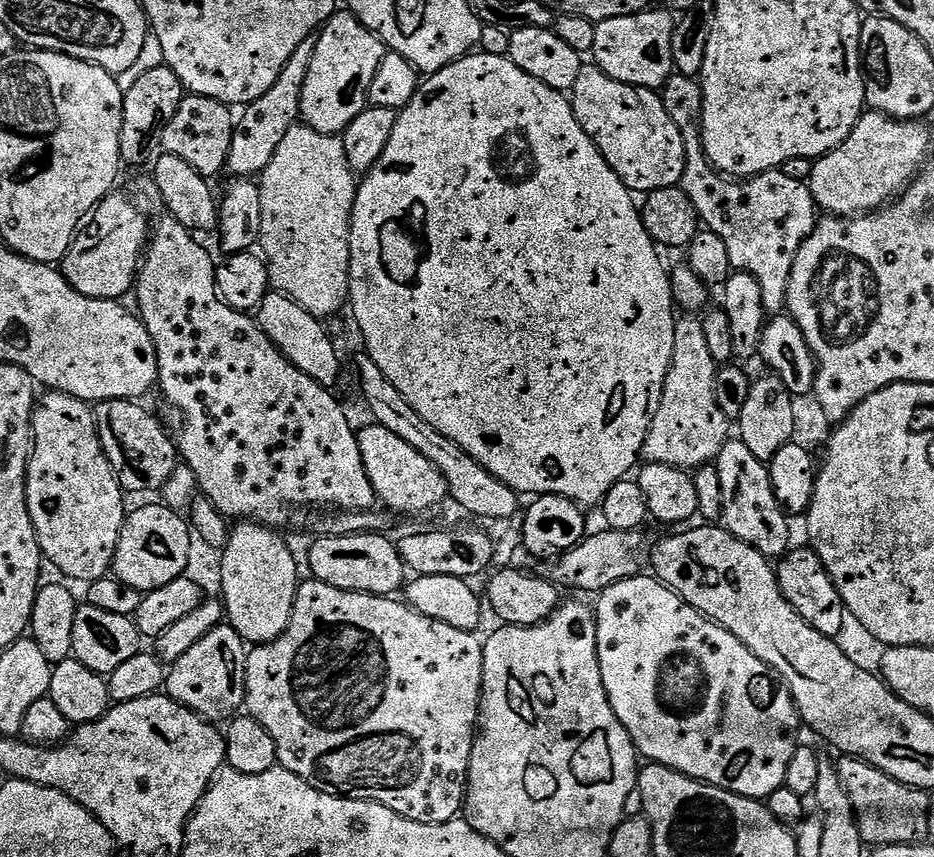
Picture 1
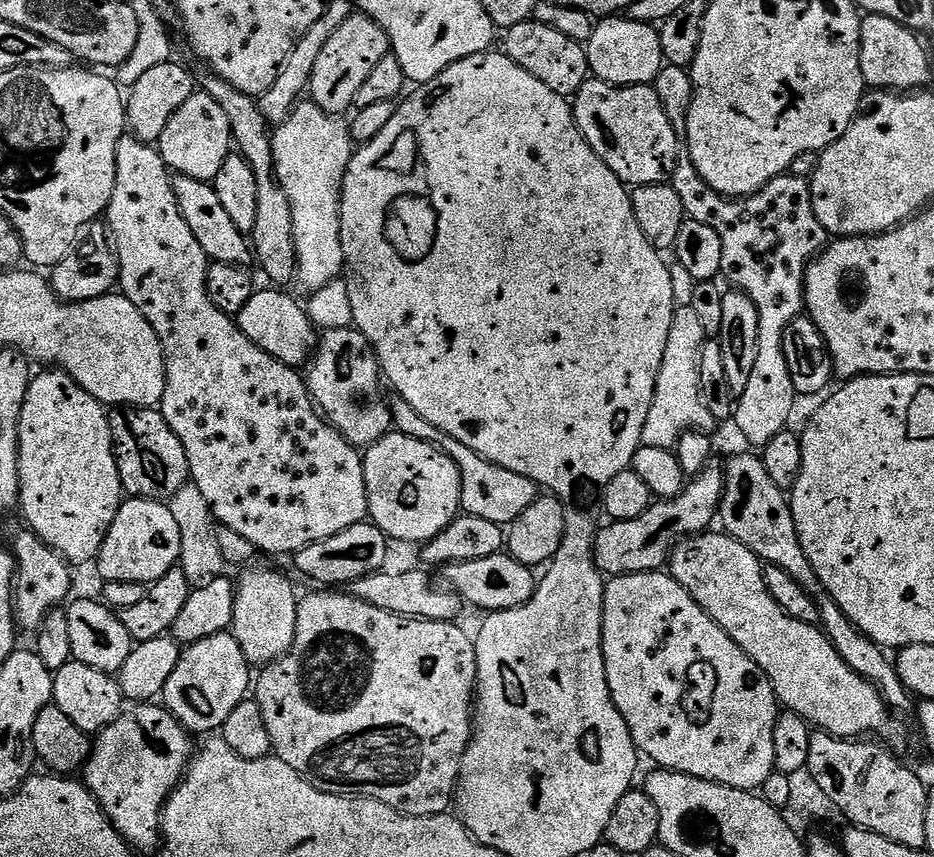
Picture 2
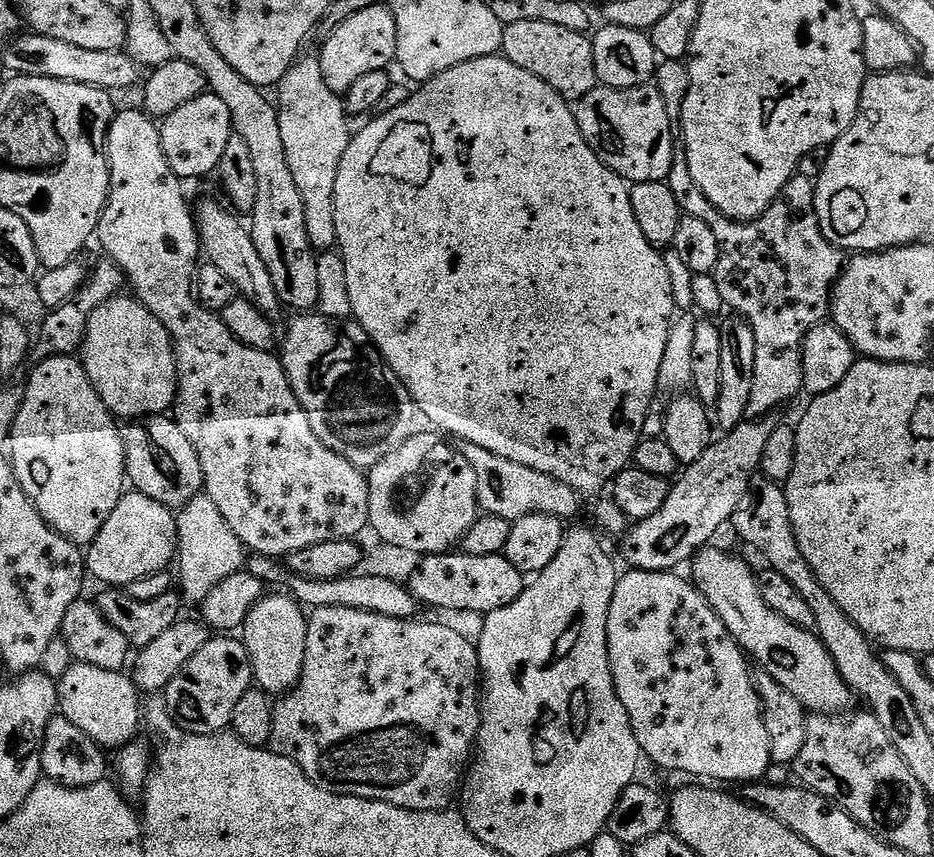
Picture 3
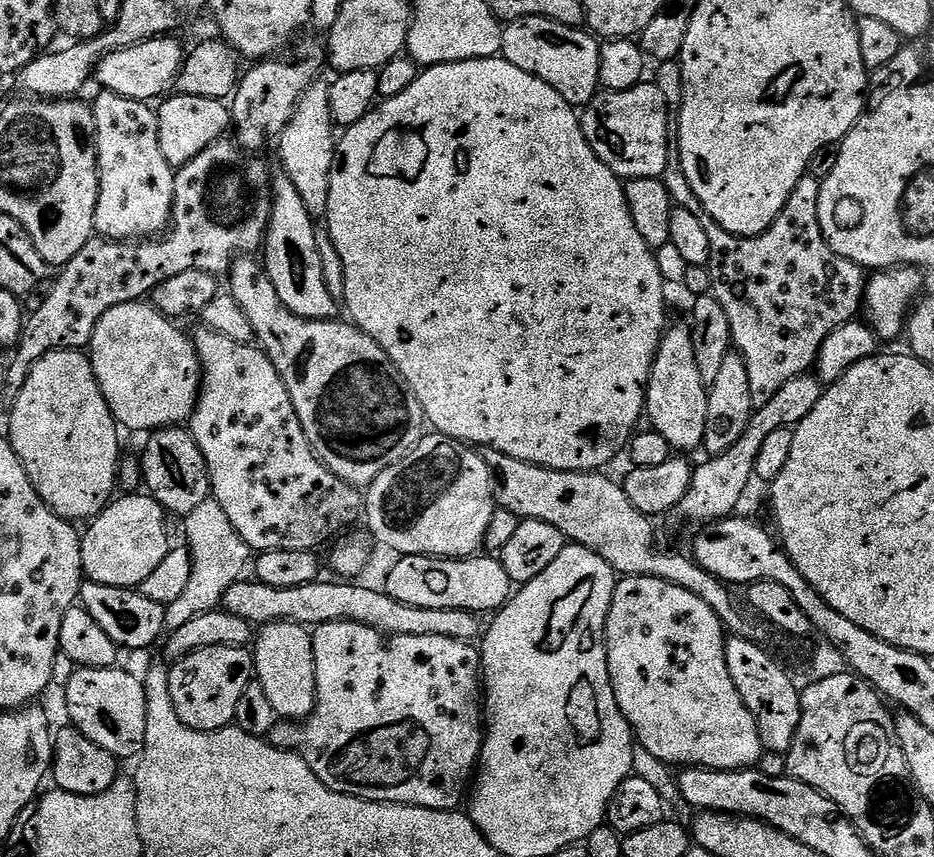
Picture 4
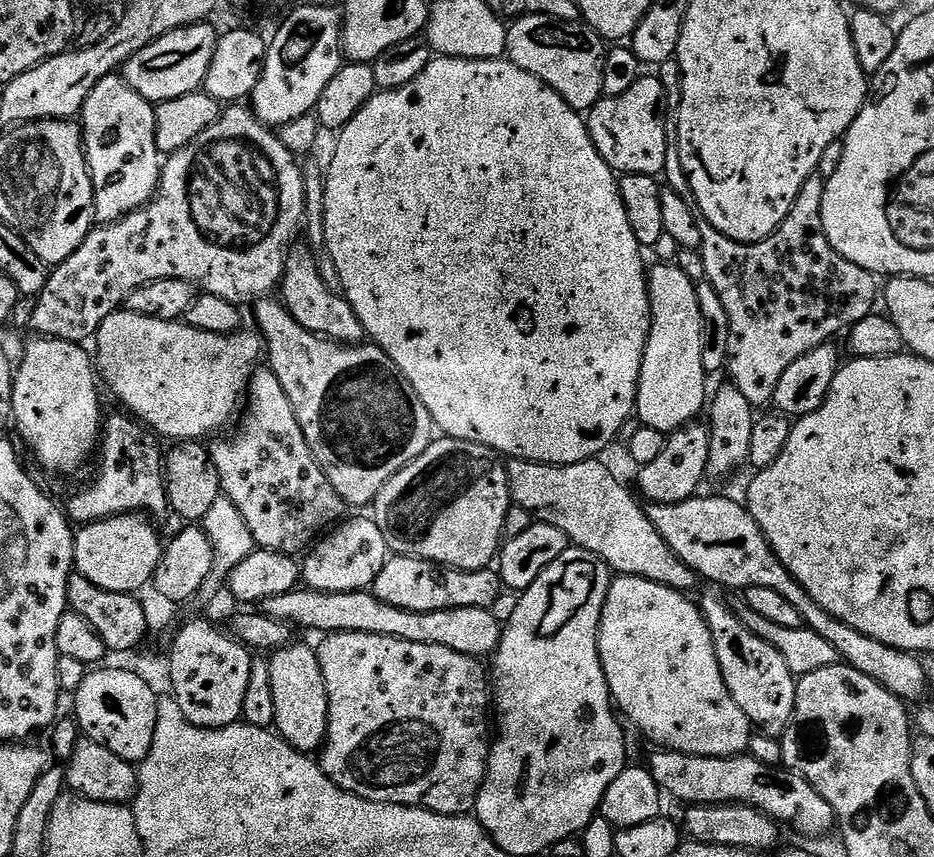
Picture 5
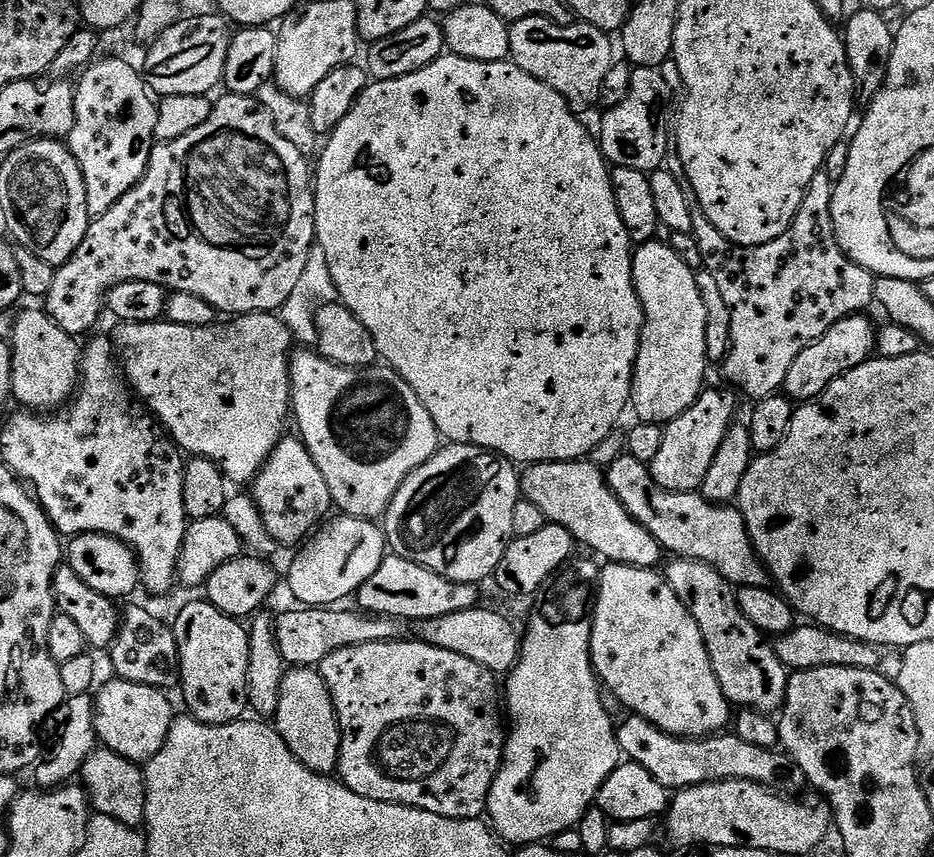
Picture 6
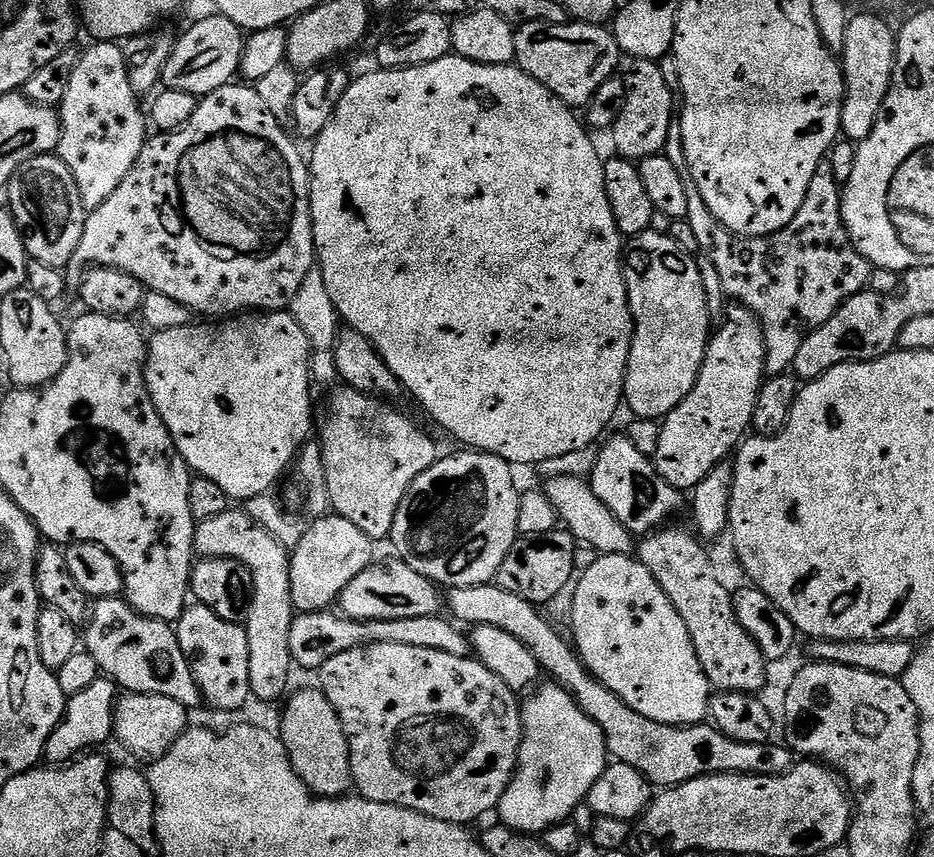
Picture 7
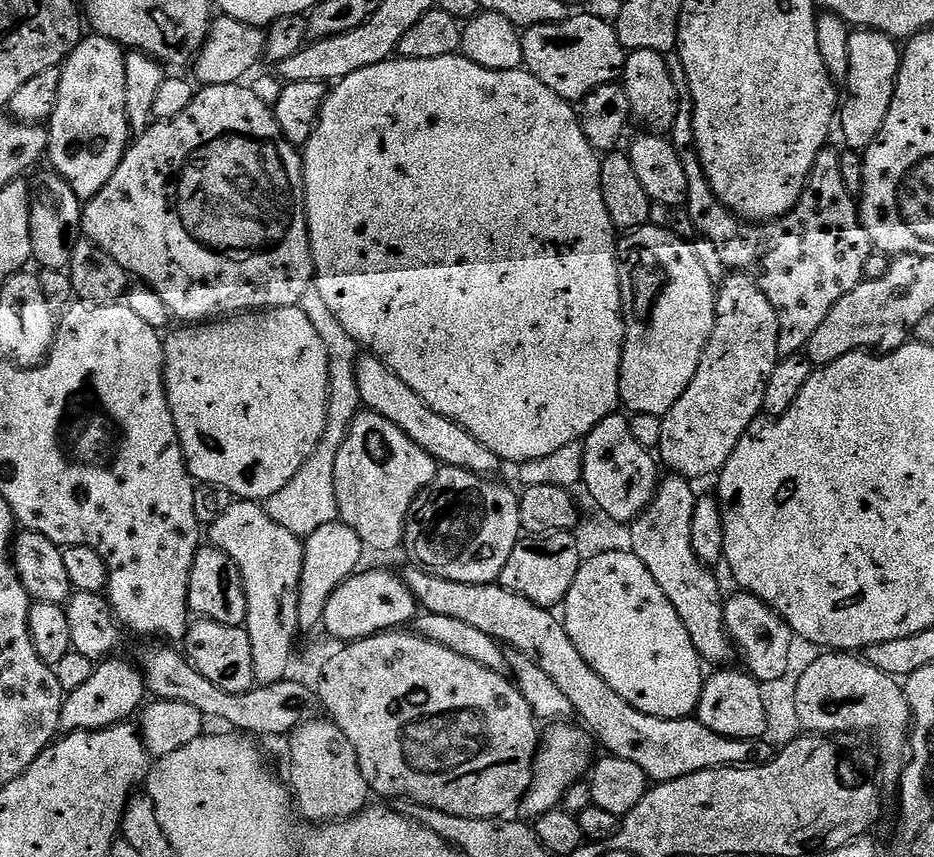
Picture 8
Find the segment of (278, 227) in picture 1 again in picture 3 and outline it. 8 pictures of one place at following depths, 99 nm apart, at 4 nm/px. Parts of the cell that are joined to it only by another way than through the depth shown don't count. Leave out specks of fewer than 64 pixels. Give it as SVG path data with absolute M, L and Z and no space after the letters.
M307 47L296 56L290 70L280 79L278 91L282 146L286 150L290 174L294 174L294 182L302 194L308 237L317 250L335 249L334 182L338 182L342 154L346 154L346 146L354 135L353 129L348 129L350 117L344 111L341 93L330 90L330 86L326 86L326 78L322 78L320 51L317 47Z

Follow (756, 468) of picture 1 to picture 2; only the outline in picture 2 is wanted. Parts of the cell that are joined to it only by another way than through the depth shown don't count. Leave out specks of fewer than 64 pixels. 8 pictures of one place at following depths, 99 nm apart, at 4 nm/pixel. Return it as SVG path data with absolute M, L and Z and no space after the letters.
M751 451L748 452L740 452L737 456L730 457L728 464L726 460L723 465L724 493L718 513L719 523L724 523L723 531L745 544L765 565L773 564L786 570L786 574L790 574L812 596L816 601L816 608L820 611L819 627L834 646L834 650L842 654L850 670L866 678L866 682L870 682L880 691L881 698L893 713L901 714L900 712L908 712L911 708L913 711L913 697L906 685L898 678L896 665L890 659L889 653L879 644L868 639L860 629L855 628L850 618L846 618L846 614L838 606L838 602L834 602L831 594L824 589L818 574L814 574L814 566L810 566L798 542L798 530L794 526L792 505L785 489L779 488L774 478L766 474L763 459Z

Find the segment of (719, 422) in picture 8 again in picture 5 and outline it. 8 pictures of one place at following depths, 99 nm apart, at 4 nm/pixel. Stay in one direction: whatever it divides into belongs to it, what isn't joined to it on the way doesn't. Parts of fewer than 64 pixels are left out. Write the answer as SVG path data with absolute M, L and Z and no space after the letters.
M693 422L679 432L671 433L664 441L662 454L654 462L643 465L636 476L640 487L639 495L648 504L677 504L686 502L701 491L700 483L705 483L708 471L706 462L710 458L710 438L703 423Z

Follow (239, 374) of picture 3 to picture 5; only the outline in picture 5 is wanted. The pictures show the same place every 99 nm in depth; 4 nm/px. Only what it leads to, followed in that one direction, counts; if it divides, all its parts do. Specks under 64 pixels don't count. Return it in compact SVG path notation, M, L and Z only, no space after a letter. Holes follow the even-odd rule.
M113 74L102 78L102 82L98 82L94 90L90 90L90 98L86 98L82 113L82 135L84 156L88 159L88 173L94 190L92 214L97 225L113 224L123 216L129 216L134 210L144 207L155 196L162 167L162 153L156 148L154 138L155 125L156 109L152 101L142 98L138 90L124 81L123 75ZM271 370L253 372L243 416L239 421L240 429L233 440L217 439L217 444L210 448L214 470L218 470L221 493L230 502L234 502L238 514L242 514L242 518L246 520L246 526L250 526L250 534L257 549L296 556L300 551L303 553L311 549L344 516L344 499L340 497L338 490L334 490L330 478L326 478L322 466L314 458L306 442L306 434L302 434L302 426L298 426L298 418L290 406L290 398L286 398L282 382L278 382Z

